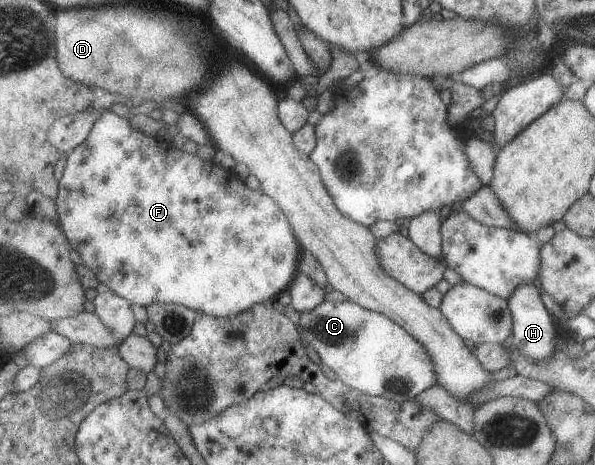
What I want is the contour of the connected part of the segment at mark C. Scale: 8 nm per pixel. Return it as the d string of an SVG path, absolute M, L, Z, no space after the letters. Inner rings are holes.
M322 300L317 306L305 312L298 312L298 330L309 350L315 351L320 362L334 371L344 385L367 393L382 396L390 401L403 402L412 400L422 390L436 384L436 372L428 352L388 316L361 308L350 300L332 302Z

